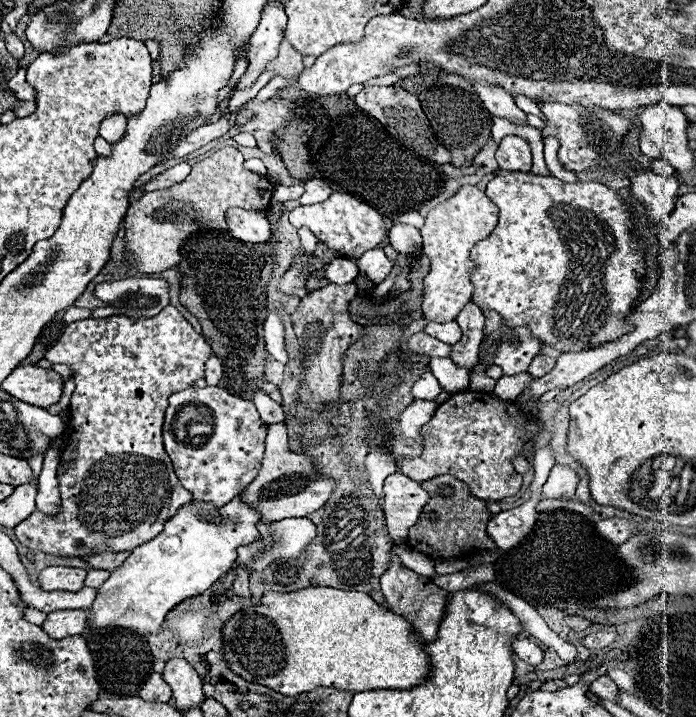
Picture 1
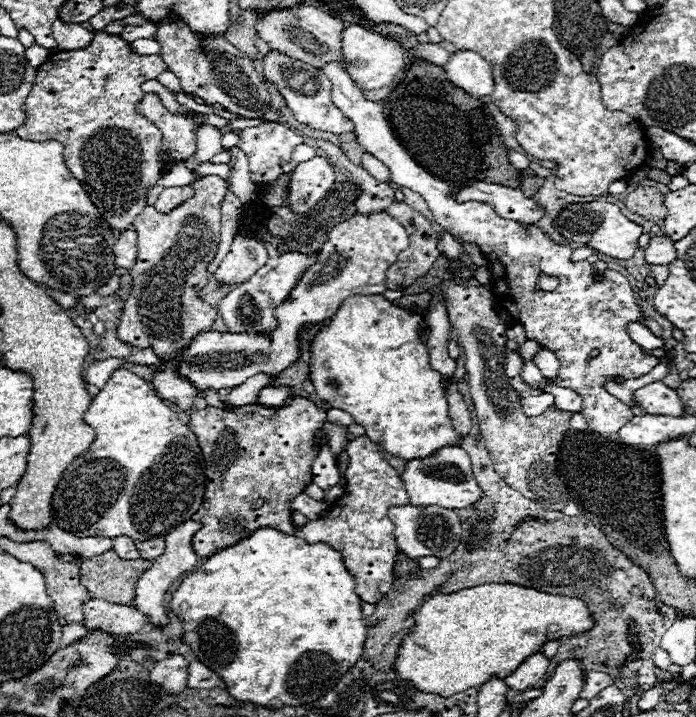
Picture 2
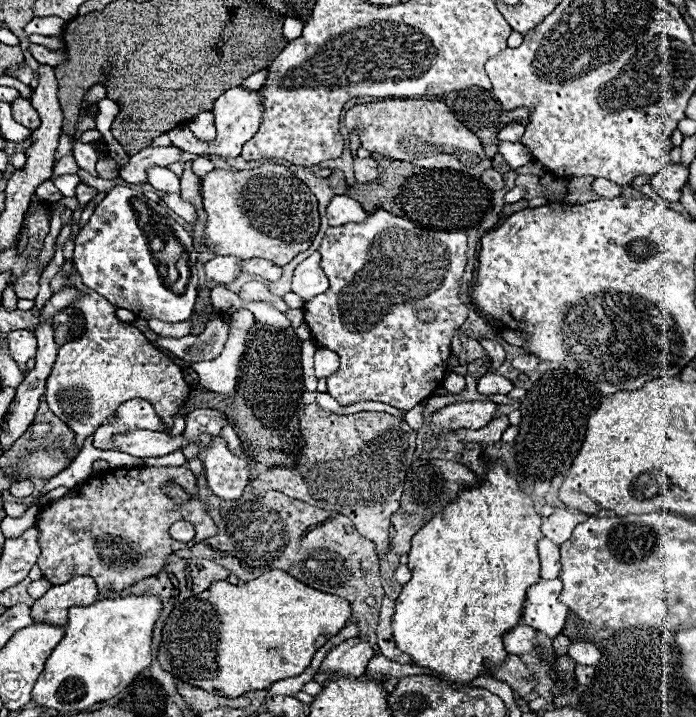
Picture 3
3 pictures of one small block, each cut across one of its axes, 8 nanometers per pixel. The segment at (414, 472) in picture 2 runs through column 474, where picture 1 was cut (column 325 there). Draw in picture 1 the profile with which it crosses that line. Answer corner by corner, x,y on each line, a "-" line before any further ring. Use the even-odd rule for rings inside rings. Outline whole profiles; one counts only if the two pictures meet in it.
272,424
268,426
266,454
262,460
260,476
250,484
250,488
244,490
242,500
260,514
262,524
272,524
284,518
304,518
316,512
318,508
324,506
332,490
334,490
334,480
324,480
316,476
312,460
288,450
286,424

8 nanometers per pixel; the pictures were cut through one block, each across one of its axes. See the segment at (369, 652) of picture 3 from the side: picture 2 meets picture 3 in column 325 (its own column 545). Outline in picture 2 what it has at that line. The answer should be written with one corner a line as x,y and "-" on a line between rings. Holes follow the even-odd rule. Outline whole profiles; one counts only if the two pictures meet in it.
534,654
530,658
526,658
518,670
514,670
508,678
506,678
506,686
512,688
512,690
528,690
532,688
534,684
538,684
544,674
546,674
546,668
548,668
550,660
544,658
542,654

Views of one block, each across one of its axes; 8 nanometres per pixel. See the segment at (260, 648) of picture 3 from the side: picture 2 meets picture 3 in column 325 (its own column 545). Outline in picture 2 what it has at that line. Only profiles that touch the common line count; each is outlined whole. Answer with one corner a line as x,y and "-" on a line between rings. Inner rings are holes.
494,582
458,590
452,594
434,594
416,610
414,620
416,624
412,632
402,640
396,660
396,672
400,678
410,680
422,692
438,694
444,698
474,686
482,686
492,676
506,678
530,654
538,654
546,642
588,632
588,628
594,628
596,624
588,612
586,602
582,602
580,598
546,594
518,584
494,584

